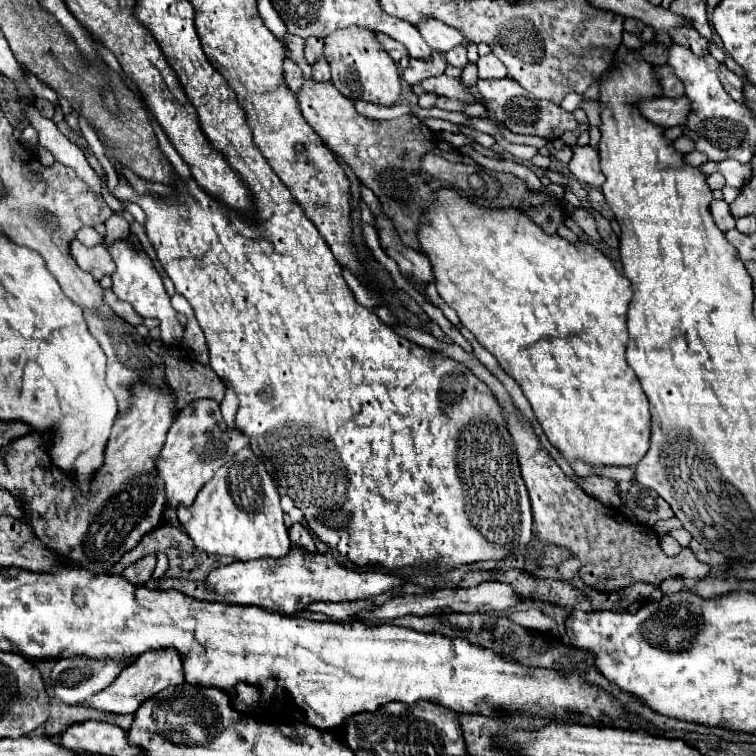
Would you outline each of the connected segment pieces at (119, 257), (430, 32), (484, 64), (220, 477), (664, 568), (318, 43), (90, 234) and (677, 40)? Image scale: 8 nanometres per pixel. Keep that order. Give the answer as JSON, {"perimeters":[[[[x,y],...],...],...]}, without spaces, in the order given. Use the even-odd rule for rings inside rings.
{"perimeters":[[[[120,240],[120,242],[112,244],[110,254],[112,254],[114,262],[116,262],[116,272],[112,274],[112,290],[114,290],[114,294],[120,300],[130,302],[138,316],[160,320],[160,330],[162,330],[162,342],[164,344],[174,344],[174,342],[182,340],[184,326],[178,322],[176,310],[170,306],[170,296],[166,294],[162,278],[156,272],[156,268],[152,266],[152,260],[148,258],[148,254],[144,250],[136,250],[128,240]]],[[[424,20],[424,22],[416,24],[416,28],[426,38],[430,48],[434,48],[438,52],[450,52],[450,50],[454,50],[458,46],[468,48],[472,44],[464,34],[460,34],[458,30],[446,26],[442,22],[438,22],[438,20]]],[[[494,54],[480,56],[476,66],[480,70],[480,78],[504,78],[506,76],[506,66]]],[[[246,446],[232,462],[226,462],[214,478],[198,492],[190,508],[178,508],[178,520],[198,550],[230,556],[240,562],[258,558],[284,558],[290,550],[288,528],[282,518],[280,494],[264,462]]],[[[518,408],[512,414],[504,410],[504,418],[516,446],[522,478],[528,486],[534,516],[534,534],[544,542],[544,526],[548,526],[548,538],[554,538],[550,542],[554,542],[554,546],[568,546],[572,556],[580,560],[580,578],[586,586],[598,592],[618,592],[634,582],[660,586],[660,582],[666,578],[708,576],[710,568],[700,562],[690,548],[682,548],[682,552],[674,558],[666,556],[658,544],[656,534],[650,536],[642,530],[636,530],[634,522],[630,522],[624,514],[604,506],[596,498],[588,496],[574,480],[566,478],[554,458],[540,444],[540,438],[534,432],[530,420]],[[562,532],[566,536],[556,536]]],[[[308,38],[306,40],[306,46],[304,46],[304,58],[306,62],[312,66],[314,60],[318,60],[318,56],[322,56],[324,52],[324,44],[320,38]]],[[[82,228],[82,230],[78,230],[76,238],[78,238],[84,246],[96,246],[96,244],[102,244],[102,242],[104,242],[104,238],[102,238],[94,228]]],[[[678,26],[678,28],[670,30],[668,34],[670,34],[672,44],[682,44],[682,46],[694,50],[694,54],[698,54],[698,56],[708,54],[708,40],[702,38],[694,28],[690,28],[690,26]]]]}

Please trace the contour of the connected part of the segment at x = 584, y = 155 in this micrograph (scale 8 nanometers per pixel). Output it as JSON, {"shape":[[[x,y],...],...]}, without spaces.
{"shape":[[[574,146],[574,156],[568,164],[574,178],[586,186],[600,188],[606,180],[606,176],[600,170],[600,158],[598,152],[592,146]]]}

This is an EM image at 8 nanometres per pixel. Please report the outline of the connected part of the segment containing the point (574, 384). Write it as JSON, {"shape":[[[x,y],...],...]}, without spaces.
{"shape":[[[450,188],[438,192],[438,200],[434,202],[434,206],[430,206],[430,212],[426,214],[426,218],[422,218],[422,222],[418,226],[418,238],[420,238],[420,244],[422,244],[422,252],[432,262],[438,294],[446,300],[446,304],[450,308],[456,310],[460,322],[478,338],[478,342],[490,354],[496,356],[496,360],[500,362],[504,372],[520,384],[524,396],[532,404],[534,416],[540,422],[548,442],[554,448],[558,448],[570,464],[576,462],[576,460],[582,460],[584,464],[588,464],[592,468],[600,468],[600,466],[636,466],[646,456],[646,450],[650,448],[648,444],[650,444],[652,426],[650,426],[648,398],[646,398],[634,370],[628,366],[626,356],[624,356],[626,342],[628,342],[626,312],[628,312],[628,304],[632,300],[632,288],[630,288],[628,278],[622,272],[618,272],[614,268],[614,264],[598,248],[594,248],[586,242],[580,242],[580,246],[574,246],[568,240],[564,240],[562,236],[550,236],[542,228],[538,228],[520,210],[514,210],[514,208],[510,208],[510,210],[478,208],[478,206],[470,204],[468,200],[460,198]]]}

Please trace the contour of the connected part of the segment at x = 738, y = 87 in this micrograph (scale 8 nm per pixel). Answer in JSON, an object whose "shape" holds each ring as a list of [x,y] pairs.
{"shape":[[[722,66],[720,68],[720,80],[722,80],[722,86],[724,86],[724,90],[736,100],[736,102],[740,102],[740,104],[746,104],[746,100],[744,100],[744,78],[740,78],[740,76],[736,76],[734,72],[730,72],[726,66]]]}

